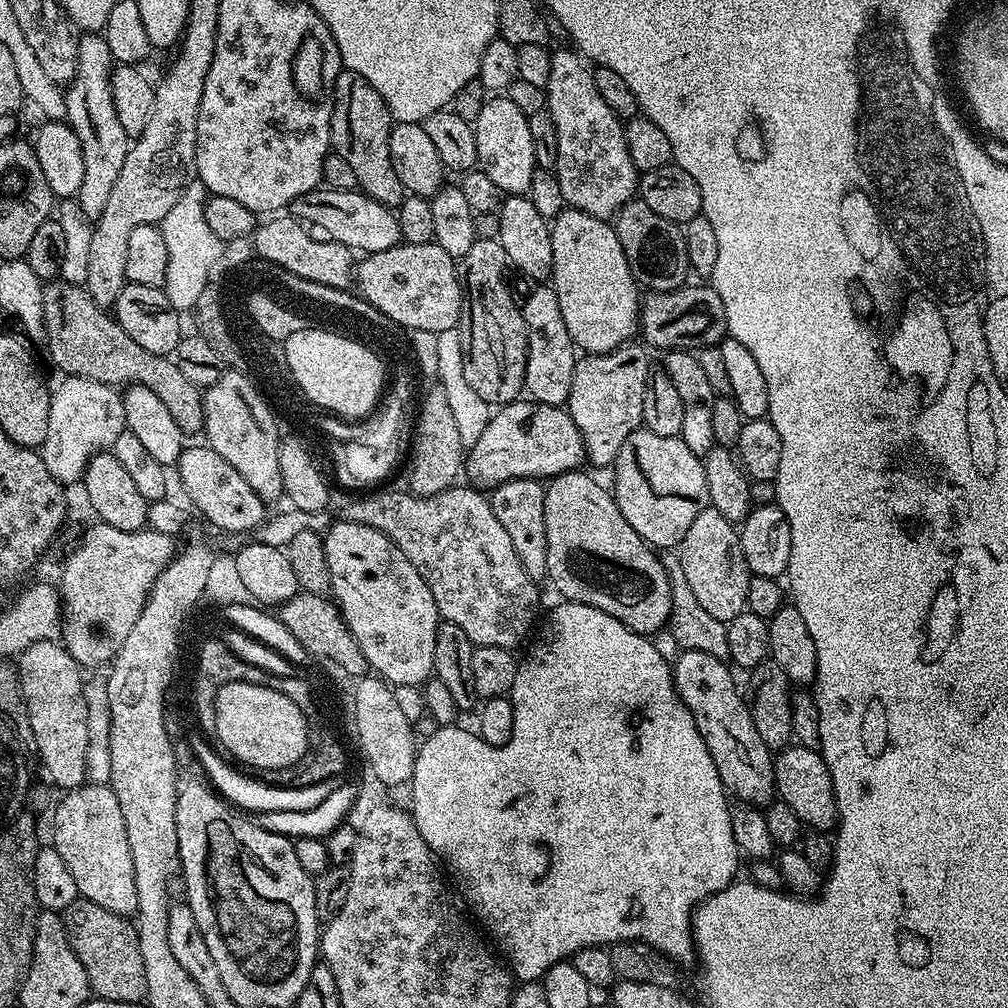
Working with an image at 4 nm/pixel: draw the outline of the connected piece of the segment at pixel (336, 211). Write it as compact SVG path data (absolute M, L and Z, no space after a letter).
M324 186L315 192L294 198L290 212L295 219L313 229L321 228L324 231L321 233L327 239L352 249L356 254L385 252L401 243L399 215L389 205L378 202L359 190L347 192Z

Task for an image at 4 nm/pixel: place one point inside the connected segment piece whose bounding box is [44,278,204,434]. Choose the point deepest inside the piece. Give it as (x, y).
(84, 340)

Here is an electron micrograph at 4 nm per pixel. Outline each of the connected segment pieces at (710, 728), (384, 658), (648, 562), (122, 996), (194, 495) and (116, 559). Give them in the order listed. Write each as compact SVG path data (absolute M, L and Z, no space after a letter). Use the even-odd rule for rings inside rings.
M702 650L681 651L679 655L672 664L672 680L694 718L694 726L698 726L698 734L702 734L702 742L706 742L706 750L710 750L710 758L714 758L720 781L745 805L769 805L776 796L774 752L762 742L754 718L750 718L748 701L741 689L736 689L733 669L725 661L702 654Z
M337 519L323 533L326 566L330 570L330 592L334 603L344 616L350 634L358 642L369 669L389 685L423 685L433 675L434 638L436 627L442 623L435 606L434 595L422 575L406 555L386 534L356 521Z
M582 470L574 472L564 472L562 475L553 477L544 496L544 517L546 518L546 562L548 563L547 579L552 580L552 584L561 592L565 601L573 604L589 604L598 610L602 610L606 614L610 614L610 618L618 618L618 622L622 622L630 630L641 634L653 634L661 627L667 625L668 620L672 616L672 591L670 590L670 578L664 569L664 561L658 555L657 549L638 534L638 530L634 530L634 526L630 526L630 522L626 522L626 518L622 518L622 510L618 510L615 495L611 494L594 478L583 473Z
M83 898L68 909L63 921L70 946L78 954L82 970L86 970L91 995L110 1002L126 1002L129 1006L143 1005L148 999L146 966L142 966L142 946L135 923Z
M185 447L178 461L179 468L180 484L188 495L187 503L193 509L196 507L214 527L221 528L221 533L248 534L264 523L265 501L254 494L254 490L250 490L246 478L242 478L242 474L238 474L238 470L234 470L234 466L230 466L230 462L226 462L226 458L222 458L222 454L218 454L213 448Z
M103 522L84 536L84 541L73 550L64 564L64 588L62 587L62 643L77 662L85 669L95 664L107 665L115 660L116 652L126 642L126 634L138 622L144 604L148 600L158 574L171 562L178 551L177 541L166 534L151 530L127 532Z

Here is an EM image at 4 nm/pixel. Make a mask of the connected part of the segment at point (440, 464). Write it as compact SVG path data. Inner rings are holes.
M433 386L420 400L418 411L415 413L415 429L411 438L410 455L412 454L412 473L408 476L407 487L413 496L430 496L446 491L457 483L462 476L462 469L466 464L466 449L462 438L458 438L458 426L454 422L454 413L450 410L450 402L446 398L446 390Z

